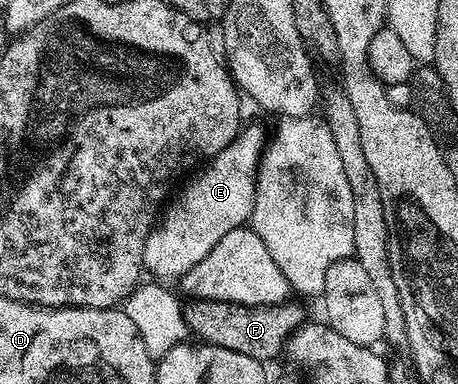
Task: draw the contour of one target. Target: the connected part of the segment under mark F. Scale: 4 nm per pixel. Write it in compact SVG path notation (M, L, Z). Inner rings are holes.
M195 298L184 303L183 317L188 333L194 339L219 348L231 348L231 352L243 352L243 356L251 356L265 364L268 358L282 353L285 342L303 325L307 315L296 300L274 306L248 306Z

